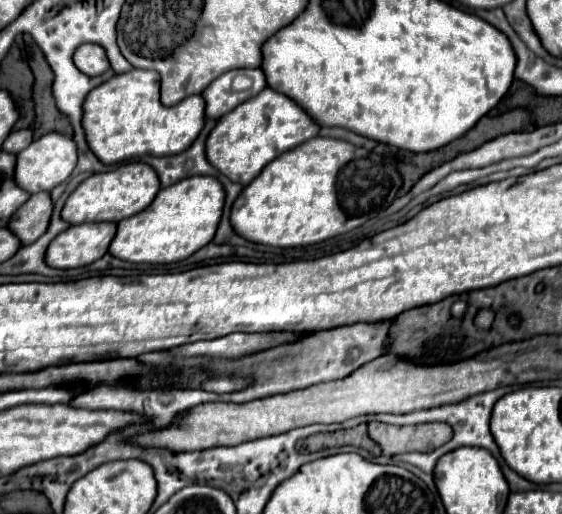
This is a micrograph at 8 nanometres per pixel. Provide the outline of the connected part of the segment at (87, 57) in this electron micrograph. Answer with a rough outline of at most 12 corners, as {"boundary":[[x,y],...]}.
{"boundary":[[81,45],[73,61],[87,75],[103,75],[111,67],[105,49]]}

